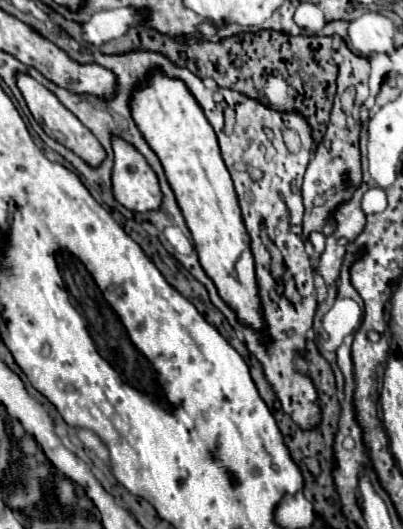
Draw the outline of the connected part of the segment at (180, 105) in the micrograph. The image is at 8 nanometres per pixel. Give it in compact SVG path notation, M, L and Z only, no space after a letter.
M154 71L154 75L146 79L146 87L134 95L134 121L164 167L166 179L194 237L202 269L216 283L220 297L238 311L242 323L262 327L262 307L258 307L250 237L246 235L234 185L222 163L214 129L206 121L204 111L198 107L190 91L186 91L182 81L166 79L162 71Z

